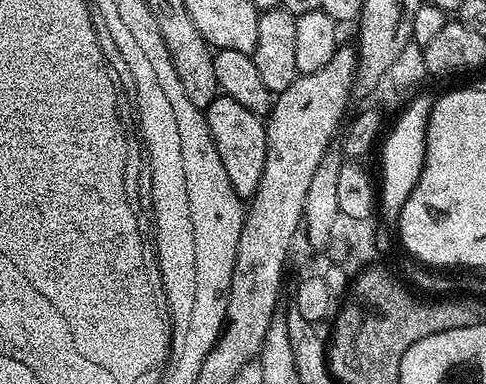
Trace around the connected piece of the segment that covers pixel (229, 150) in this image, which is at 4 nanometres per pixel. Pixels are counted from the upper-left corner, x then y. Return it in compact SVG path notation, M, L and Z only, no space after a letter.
M217 95L206 105L207 125L210 139L218 149L218 159L230 178L230 187L241 199L255 198L262 182L262 171L266 164L267 127L265 118L238 103L237 99Z

